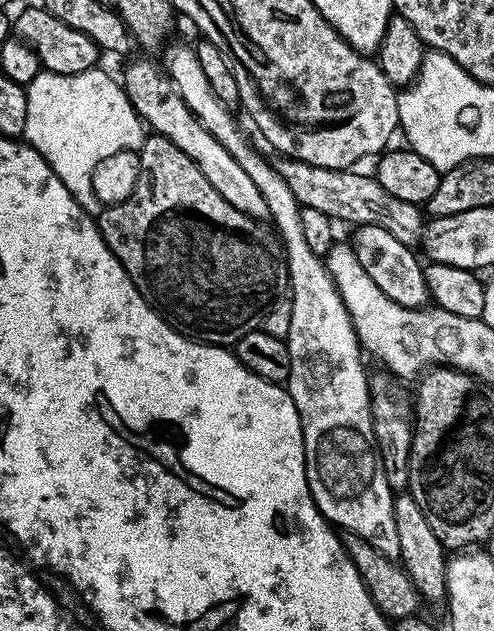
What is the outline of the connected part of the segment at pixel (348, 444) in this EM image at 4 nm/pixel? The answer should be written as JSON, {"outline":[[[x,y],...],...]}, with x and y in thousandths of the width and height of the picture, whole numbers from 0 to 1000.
{"outline":[[[389,70],[348,71],[332,79],[336,84],[330,103],[362,144],[370,163],[379,163],[379,170],[387,170],[387,176],[405,189],[411,201],[419,201],[419,208],[427,208],[427,214],[435,214],[435,220],[443,220],[443,227],[451,227],[451,233],[468,239],[476,258],[484,258],[484,265],[500,271],[500,277],[514,287],[516,296],[524,296],[532,317],[540,322],[545,344],[561,353],[557,360],[573,387],[577,417],[585,423],[589,471],[593,464],[593,485],[585,490],[585,528],[581,526],[581,545],[589,556],[589,588],[581,615],[609,659],[609,681],[617,697],[617,751],[634,796],[642,799],[642,808],[658,818],[660,826],[684,840],[727,848],[727,854],[743,854],[743,861],[751,861],[751,867],[759,867],[759,873],[767,873],[779,883],[810,884],[808,840],[800,837],[796,808],[800,778],[783,765],[775,727],[767,721],[759,696],[751,597],[739,593],[739,578],[731,574],[735,552],[723,537],[715,501],[702,493],[656,412],[642,407],[638,398],[630,398],[630,391],[621,391],[621,372],[613,372],[609,352],[611,326],[603,325],[589,296],[581,296],[567,266],[536,255],[512,238],[510,227],[496,219],[494,208],[480,200],[480,192],[472,187],[474,174],[447,162],[435,144],[427,144],[427,132],[419,132],[419,117],[411,106],[403,106],[397,76]]]}

